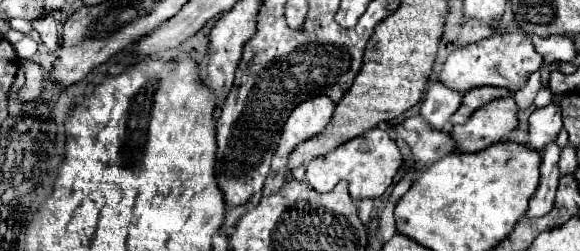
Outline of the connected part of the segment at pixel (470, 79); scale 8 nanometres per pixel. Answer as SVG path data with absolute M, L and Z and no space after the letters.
M497 33L479 43L471 43L453 51L443 63L437 81L453 91L465 93L483 85L497 85L517 91L525 87L529 75L541 67L543 57L533 49L531 41L523 33Z

